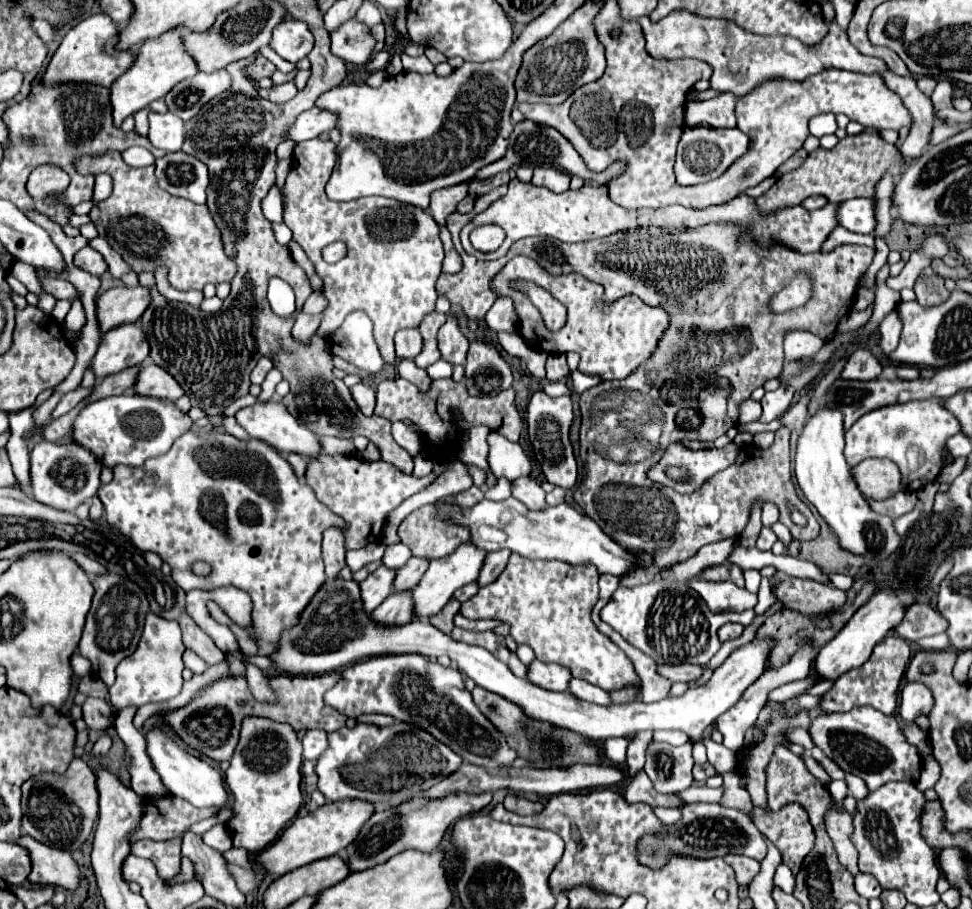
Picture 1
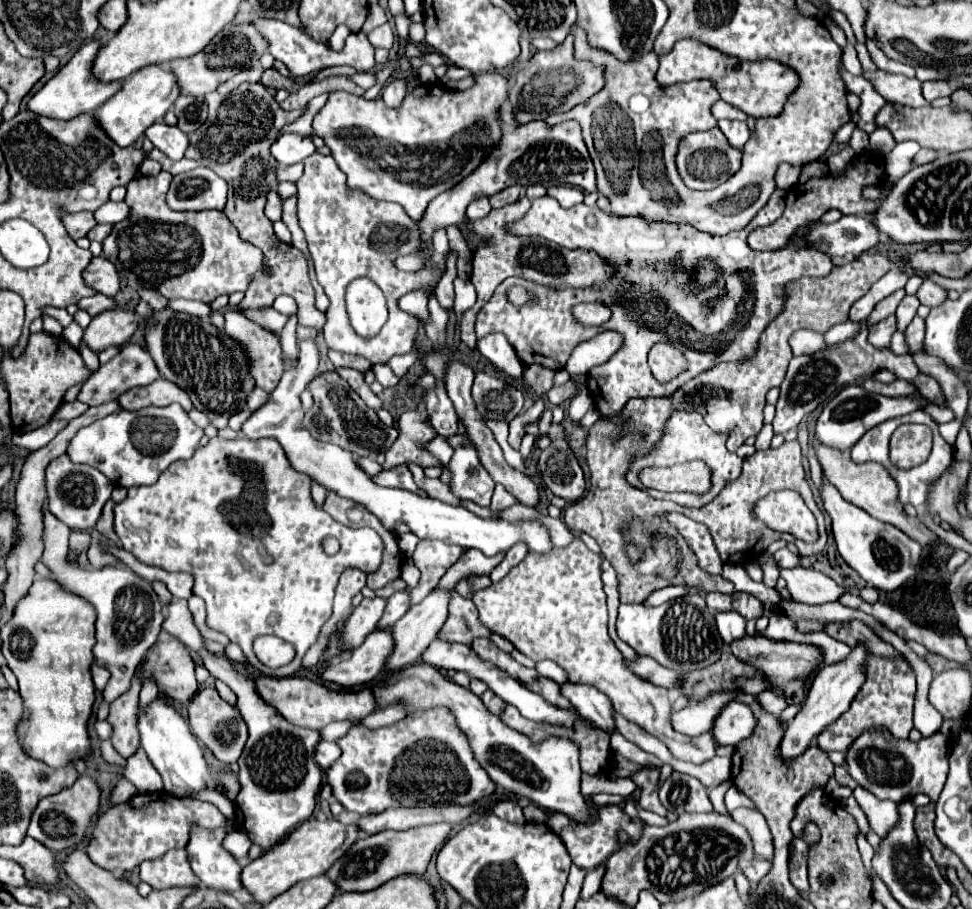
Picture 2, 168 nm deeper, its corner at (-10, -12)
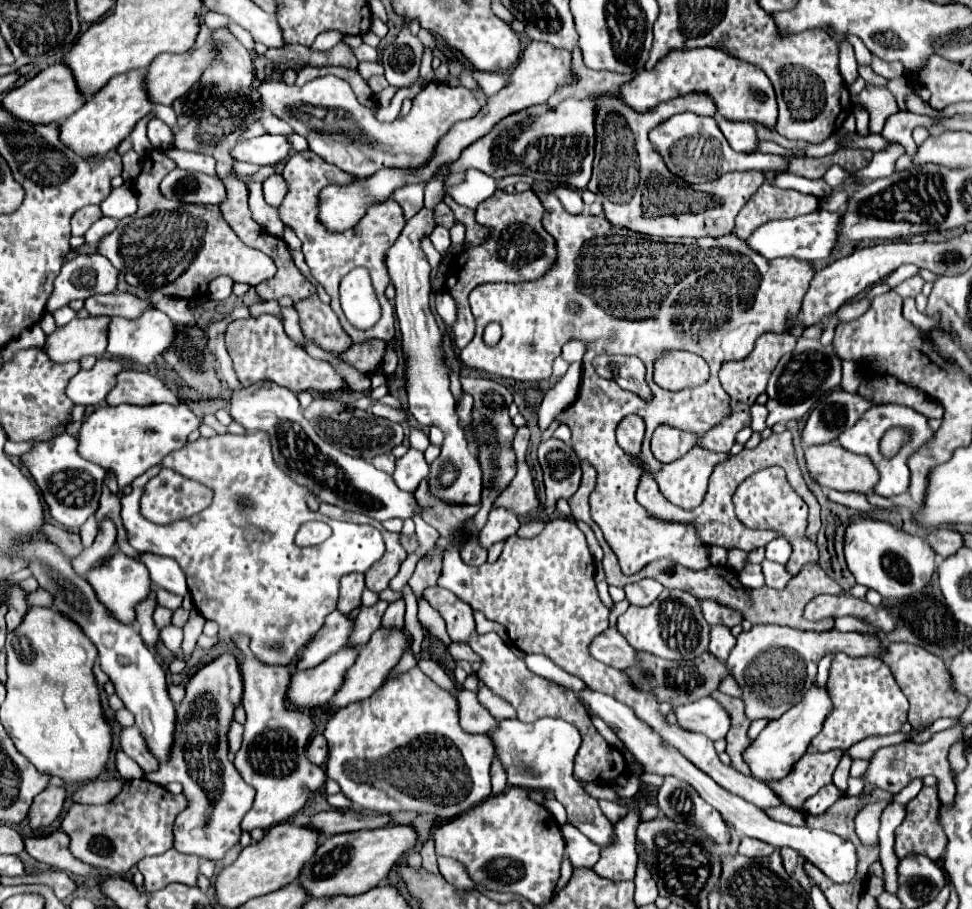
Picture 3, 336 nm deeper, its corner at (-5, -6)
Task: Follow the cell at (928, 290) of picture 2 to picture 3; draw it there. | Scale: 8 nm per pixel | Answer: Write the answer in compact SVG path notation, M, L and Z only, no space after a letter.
M913 276L913 278L905 280L903 284L895 286L895 292L897 292L901 298L915 298L915 296L921 292L923 284L925 284L925 280L923 280L921 276Z

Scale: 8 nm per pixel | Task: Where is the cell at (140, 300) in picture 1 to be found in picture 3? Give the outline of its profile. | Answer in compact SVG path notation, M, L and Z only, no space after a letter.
M89 316L85 320L73 318L69 324L47 336L45 352L55 362L79 360L89 354L101 358L107 348L109 322L111 318L101 316Z

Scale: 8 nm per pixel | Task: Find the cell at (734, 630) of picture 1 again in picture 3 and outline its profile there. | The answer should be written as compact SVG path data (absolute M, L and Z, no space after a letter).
M757 624L749 632L741 632L737 636L737 644L733 646L727 668L733 678L743 688L745 712L751 720L757 718L779 718L791 706L795 706L801 696L815 684L817 662L827 654L845 652L847 656L879 656L885 650L885 644L877 636L857 634L857 632L801 632L795 628L773 626L773 624Z

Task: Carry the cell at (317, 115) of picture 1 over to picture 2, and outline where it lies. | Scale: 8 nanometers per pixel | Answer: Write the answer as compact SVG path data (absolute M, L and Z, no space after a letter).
M282 134L278 140L270 146L270 154L280 166L292 166L296 162L302 162L310 154L314 154L314 144L308 138L302 138L298 134Z

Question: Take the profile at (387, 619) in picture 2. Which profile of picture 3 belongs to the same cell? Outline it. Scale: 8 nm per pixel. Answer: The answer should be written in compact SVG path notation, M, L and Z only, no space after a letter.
M377 600L377 604L369 606L369 608L361 608L357 618L355 618L355 628L349 636L349 644L361 648L363 644L369 642L371 634L381 626L381 616L387 610L387 602L385 600Z

